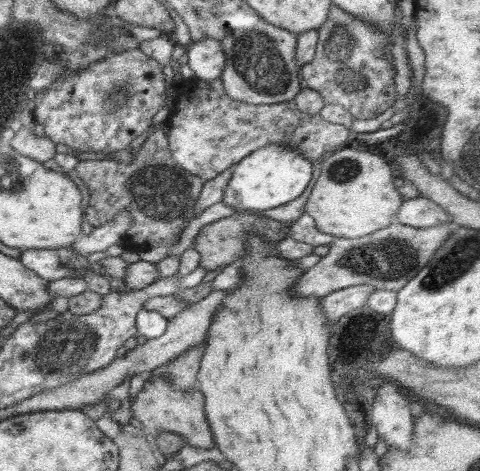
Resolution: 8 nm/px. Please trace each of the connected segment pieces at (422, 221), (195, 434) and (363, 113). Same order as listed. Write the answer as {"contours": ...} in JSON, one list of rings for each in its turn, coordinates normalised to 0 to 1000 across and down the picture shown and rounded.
{"contours":[[[[888,420],[842,425],[831,444],[831,473],[863,484],[896,484],[917,476],[940,473],[938,459],[919,439]]],[[[338,794],[338,803],[325,803],[317,811],[304,809],[283,843],[271,841],[271,854],[277,885],[296,896],[306,915],[363,917],[388,934],[388,945],[425,951],[425,955],[450,949],[446,924],[442,924],[425,875],[425,834],[421,830],[406,826],[392,837],[379,837],[375,828],[363,828],[358,815]]],[[[696,8],[660,70],[665,81],[654,123],[621,144],[627,187],[658,191],[677,221],[721,229],[738,253],[783,251],[821,223],[825,146],[808,110],[796,119],[796,108],[804,108],[800,68]]]]}

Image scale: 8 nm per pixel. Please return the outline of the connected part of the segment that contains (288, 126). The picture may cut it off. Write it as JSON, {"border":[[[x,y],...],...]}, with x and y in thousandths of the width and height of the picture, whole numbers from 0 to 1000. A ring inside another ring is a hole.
{"border":[[[404,163],[398,174],[369,183],[360,234],[348,253],[358,335],[421,384],[452,378],[521,323],[558,306],[613,308],[638,340],[654,344],[723,310],[738,289],[733,274],[683,259],[665,240],[625,236],[610,214],[533,223],[488,212],[469,197],[460,168],[425,172]]]}

